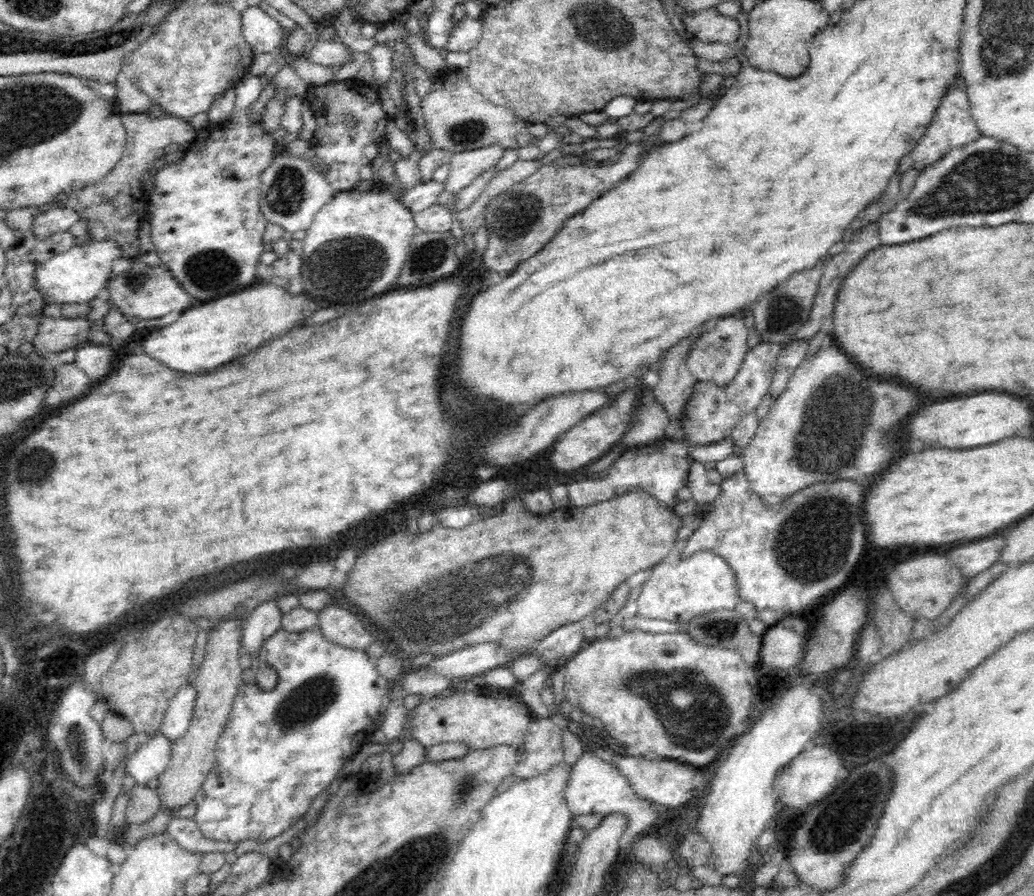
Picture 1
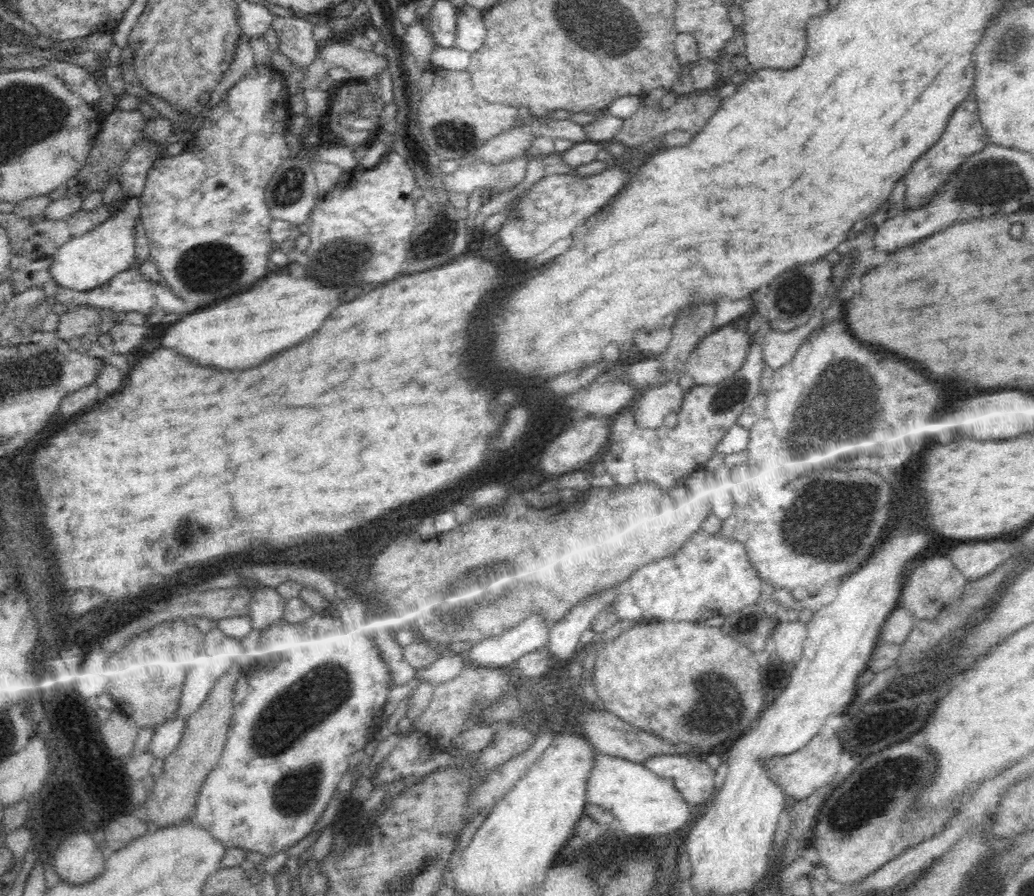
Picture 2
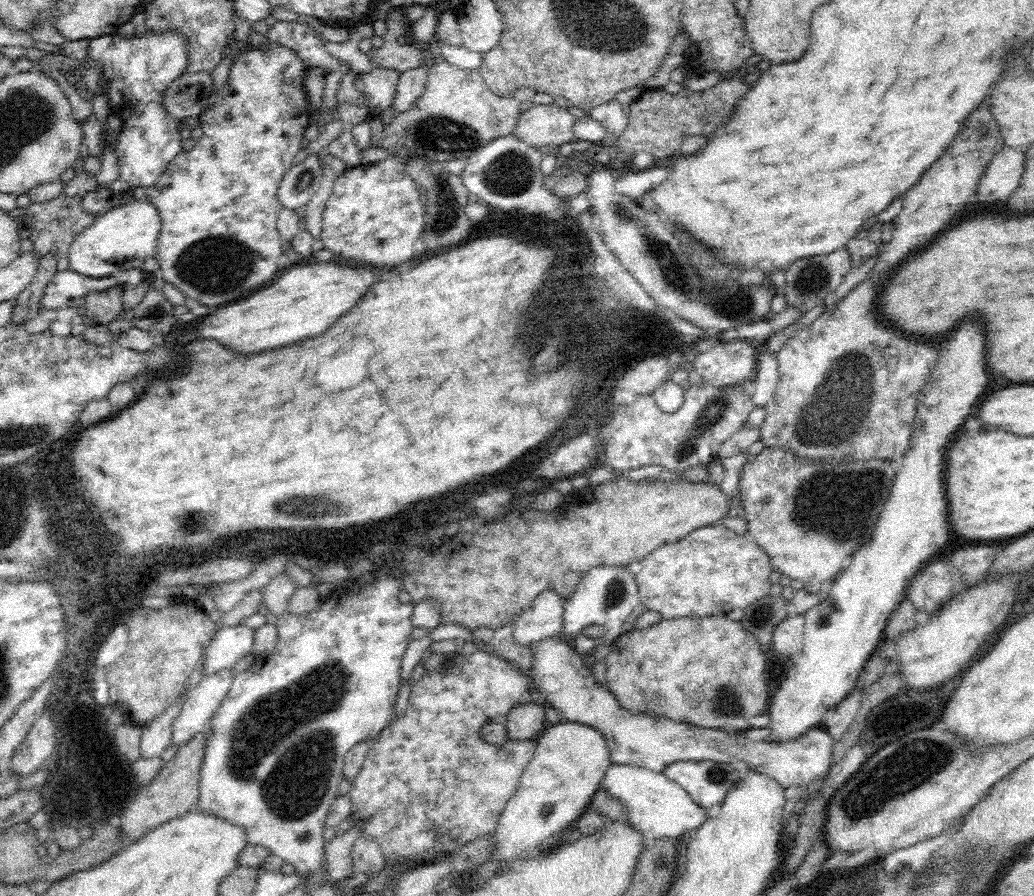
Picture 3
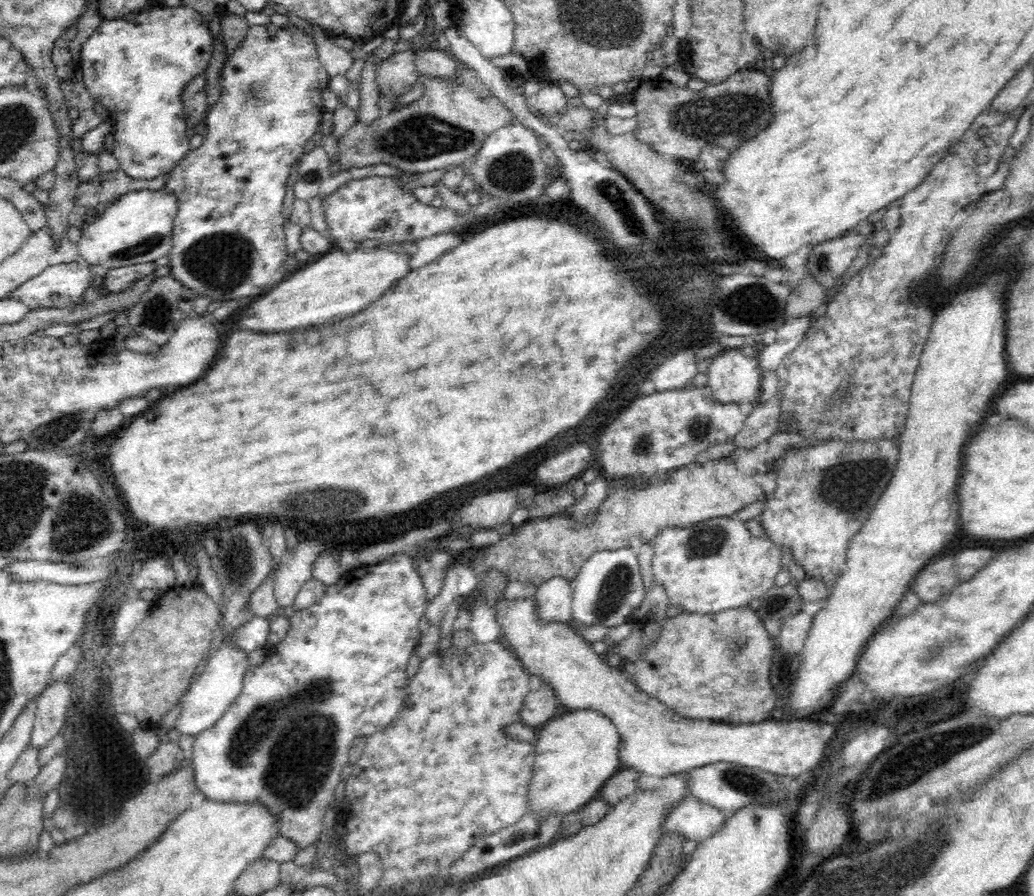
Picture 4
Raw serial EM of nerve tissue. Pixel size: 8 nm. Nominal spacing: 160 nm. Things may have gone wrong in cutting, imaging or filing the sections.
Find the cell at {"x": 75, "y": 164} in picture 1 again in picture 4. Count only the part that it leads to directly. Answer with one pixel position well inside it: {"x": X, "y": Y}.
{"x": 10, "y": 133}

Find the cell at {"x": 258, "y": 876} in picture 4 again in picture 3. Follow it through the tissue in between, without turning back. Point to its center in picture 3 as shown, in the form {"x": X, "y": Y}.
{"x": 238, "y": 887}

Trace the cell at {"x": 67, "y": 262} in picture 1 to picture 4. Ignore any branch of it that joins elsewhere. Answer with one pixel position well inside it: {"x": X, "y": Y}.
{"x": 137, "y": 230}

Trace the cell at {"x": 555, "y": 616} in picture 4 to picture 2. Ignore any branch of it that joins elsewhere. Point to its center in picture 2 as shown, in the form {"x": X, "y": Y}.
{"x": 533, "y": 634}

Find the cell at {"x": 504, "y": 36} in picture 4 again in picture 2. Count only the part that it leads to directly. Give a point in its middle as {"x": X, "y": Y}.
{"x": 471, "y": 30}

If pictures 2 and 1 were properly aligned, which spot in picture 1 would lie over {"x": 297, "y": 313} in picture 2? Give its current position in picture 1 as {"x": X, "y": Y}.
{"x": 300, "y": 312}

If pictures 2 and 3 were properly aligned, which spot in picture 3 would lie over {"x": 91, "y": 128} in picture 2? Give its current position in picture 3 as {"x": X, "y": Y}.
{"x": 94, "y": 127}

